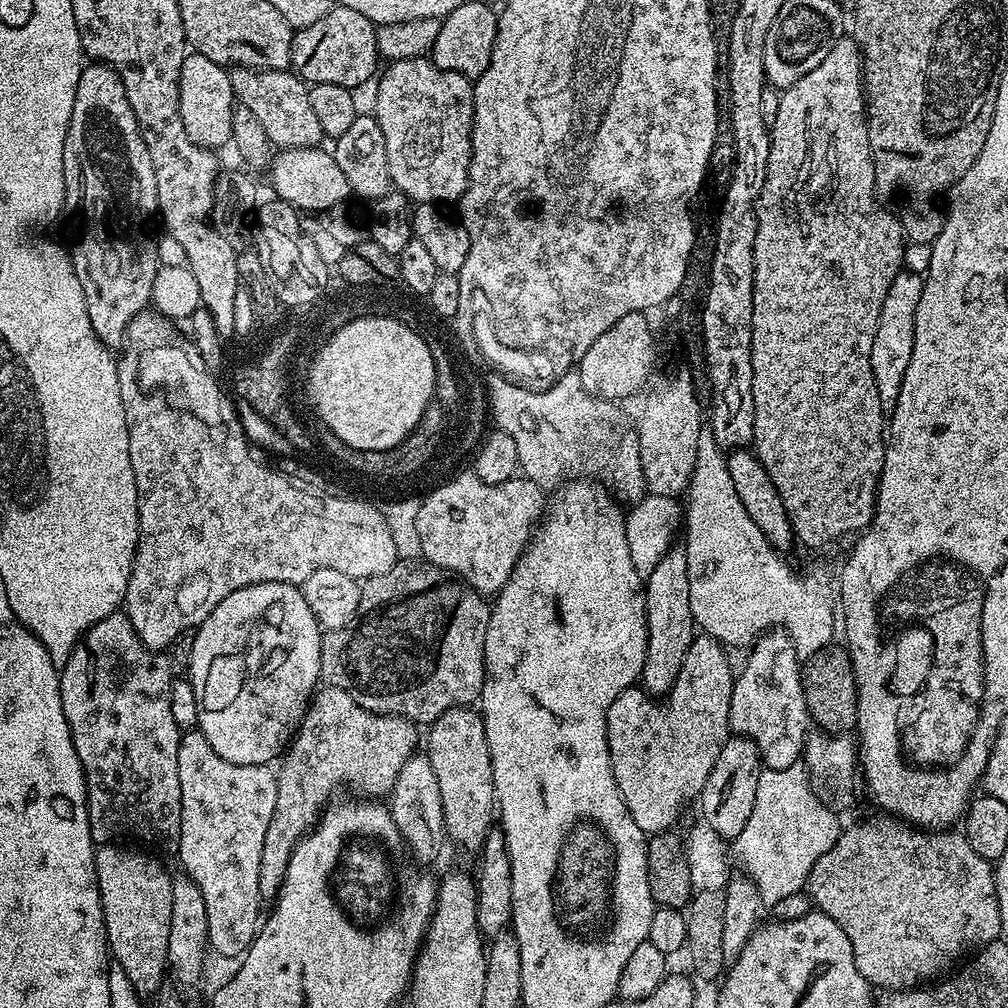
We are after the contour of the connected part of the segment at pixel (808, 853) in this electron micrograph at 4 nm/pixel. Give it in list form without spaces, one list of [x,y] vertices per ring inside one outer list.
[[[765,767],[761,771],[750,822],[736,836],[734,847],[743,871],[756,884],[757,894],[765,905],[774,905],[786,894],[799,892],[807,885],[814,862],[833,848],[840,837],[842,824],[836,820],[837,813],[816,797],[803,767],[786,770]]]

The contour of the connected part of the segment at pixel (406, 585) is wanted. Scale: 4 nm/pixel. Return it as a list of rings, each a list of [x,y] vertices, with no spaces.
[[[417,558],[417,560],[401,559],[393,568],[386,570],[386,574],[369,576],[367,580],[363,581],[360,589],[358,610],[351,622],[333,632],[325,631],[323,633],[320,641],[321,681],[329,688],[346,690],[346,694],[350,694],[350,698],[354,698],[354,702],[358,702],[358,706],[362,706],[374,714],[401,716],[402,718],[411,720],[417,726],[433,724],[438,717],[446,714],[446,710],[450,710],[451,708],[466,708],[475,705],[479,701],[482,694],[482,686],[484,685],[486,630],[488,629],[491,613],[492,610],[489,601],[472,589],[470,585],[465,584],[460,577],[452,575],[451,572],[447,572],[444,568],[429,564],[423,558]]]

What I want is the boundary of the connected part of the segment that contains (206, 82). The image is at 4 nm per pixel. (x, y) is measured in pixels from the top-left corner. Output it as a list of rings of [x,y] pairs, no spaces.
[[[189,51],[182,62],[178,78],[178,110],[182,114],[182,126],[190,136],[190,142],[203,148],[220,150],[232,139],[232,78],[229,69],[218,62],[210,62],[202,53]]]

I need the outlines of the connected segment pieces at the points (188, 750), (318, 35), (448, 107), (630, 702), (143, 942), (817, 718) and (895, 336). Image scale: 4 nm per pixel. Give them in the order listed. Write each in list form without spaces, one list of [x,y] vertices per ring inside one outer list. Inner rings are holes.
[[[188,730],[178,746],[178,782],[182,786],[180,864],[206,901],[208,942],[220,956],[243,957],[262,920],[258,866],[266,826],[274,818],[276,774],[267,764],[226,762],[199,730]]]
[[[339,6],[329,7],[328,13],[310,26],[295,29],[290,50],[291,71],[305,84],[329,84],[353,90],[377,75],[376,60],[381,59],[376,45],[377,25],[366,14]]]
[[[427,55],[394,60],[387,67],[375,81],[374,115],[378,126],[382,126],[382,138],[386,138],[386,162],[390,162],[390,178],[394,188],[404,192],[412,202],[436,204],[444,202],[440,200],[459,201],[468,189],[472,157],[473,81],[454,70],[442,70]]]
[[[697,635],[686,654],[686,662],[682,662],[675,689],[668,693],[663,702],[657,702],[643,687],[633,686],[623,694],[624,712],[613,710],[606,717],[606,738],[614,782],[622,802],[626,804],[626,810],[630,812],[630,818],[634,818],[638,830],[645,834],[667,832],[673,827],[672,823],[680,812],[680,804],[687,800],[695,801],[699,797],[700,791],[706,786],[706,778],[710,778],[710,770],[724,741],[729,739],[728,711],[733,681],[730,676],[728,678],[728,660],[724,652],[725,645],[713,636]],[[692,680],[716,680],[716,696],[704,696],[704,716],[708,716],[708,756],[704,756],[704,736],[696,736],[696,720],[700,720],[700,700],[696,700],[696,696],[700,696],[700,684],[692,688]]]
[[[118,844],[101,845],[97,849],[95,856],[96,881],[98,882],[100,901],[102,902],[103,906],[104,929],[107,930],[109,953],[111,954],[113,961],[122,966],[122,970],[126,972],[126,976],[128,976],[128,980],[130,980],[133,988],[135,988],[137,993],[141,996],[147,996],[147,994],[148,996],[155,995],[160,985],[163,983],[164,977],[162,976],[164,972],[166,974],[170,932],[171,899],[173,897],[173,884],[171,873],[167,873],[164,870],[163,866],[151,856],[153,856],[151,853],[148,853],[143,849],[131,848],[128,846],[121,846]]]
[[[833,642],[803,661],[801,671],[802,690],[811,723],[829,734],[842,734],[856,726],[856,679],[854,666],[848,657],[847,647]]]
[[[902,270],[894,282],[890,282],[886,302],[882,302],[882,314],[874,334],[874,350],[870,350],[870,366],[874,370],[874,382],[878,382],[878,398],[882,398],[886,410],[895,407],[902,390],[902,378],[906,378],[906,366],[910,366],[910,354],[914,354],[914,314],[918,310],[918,298],[922,298],[923,285],[923,275]]]

